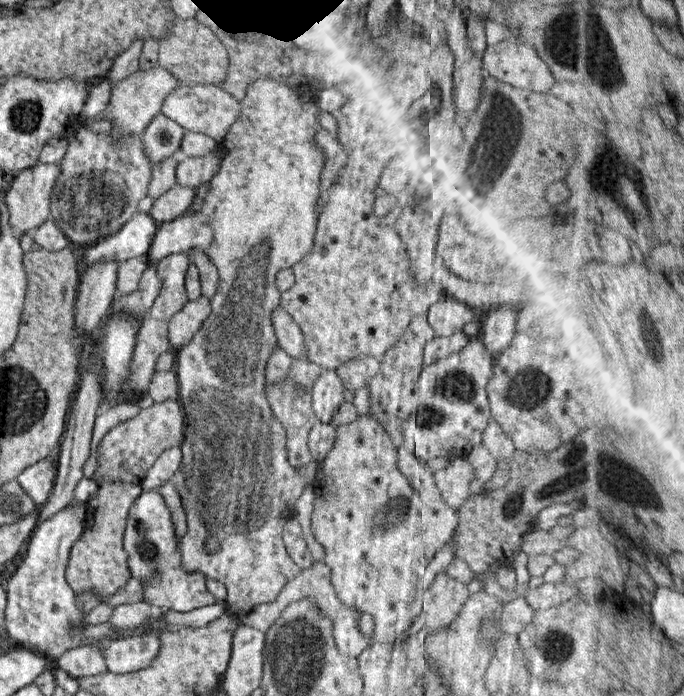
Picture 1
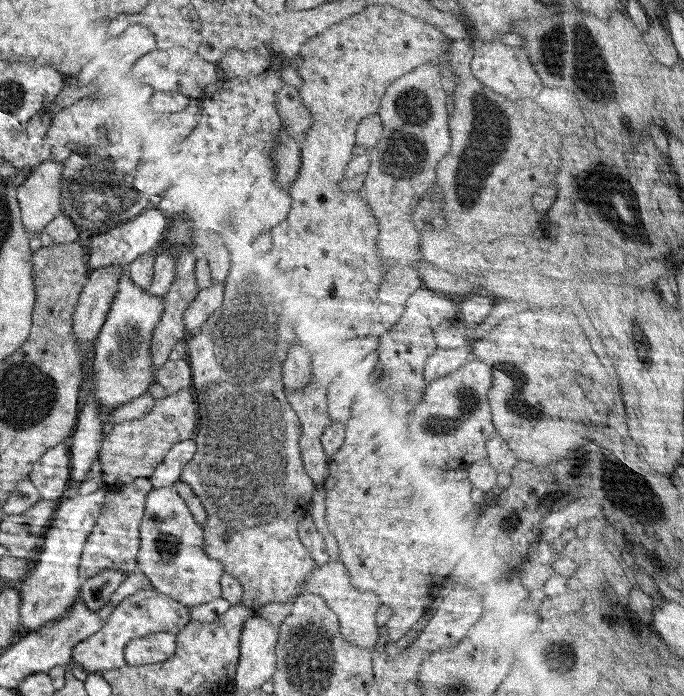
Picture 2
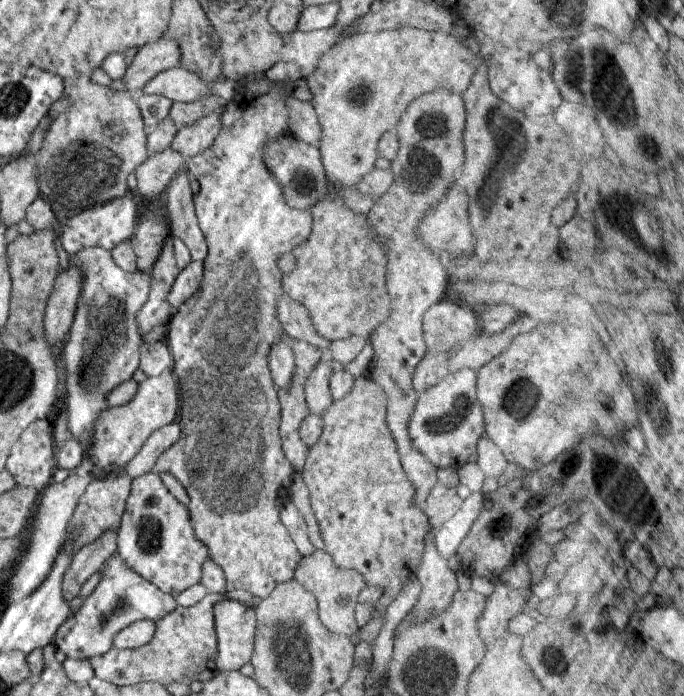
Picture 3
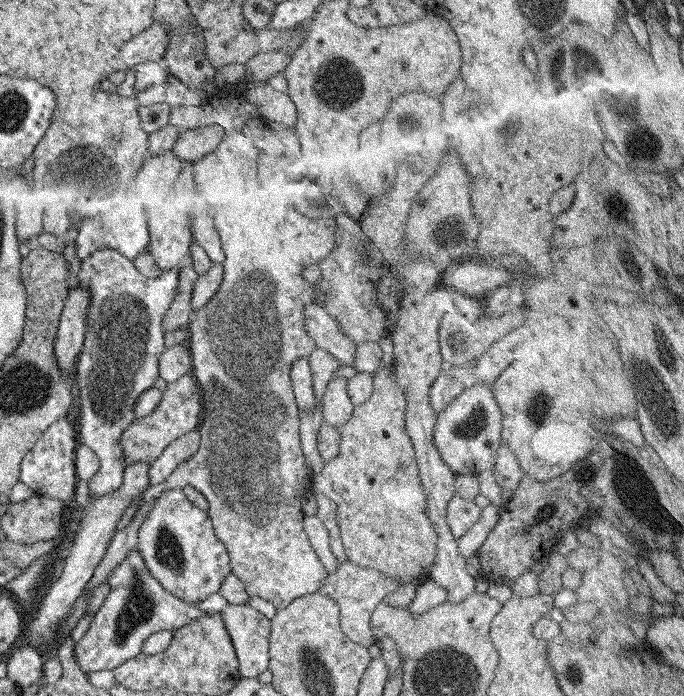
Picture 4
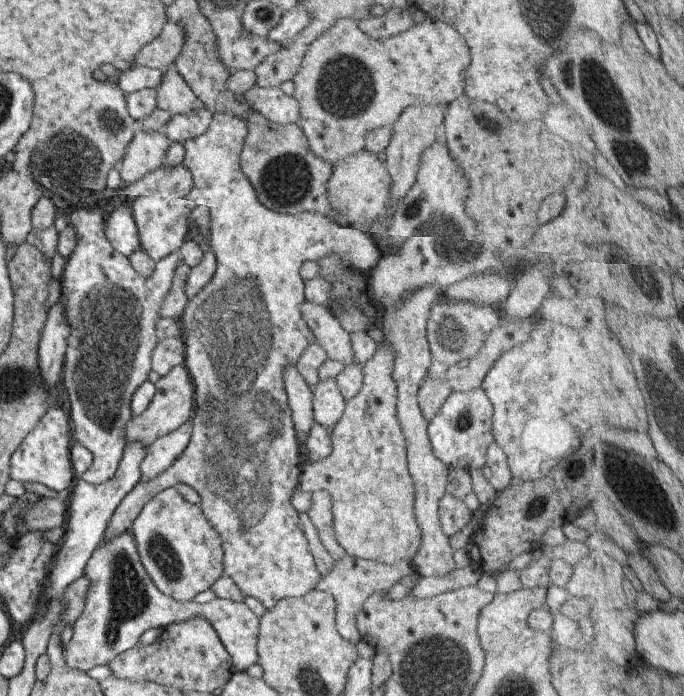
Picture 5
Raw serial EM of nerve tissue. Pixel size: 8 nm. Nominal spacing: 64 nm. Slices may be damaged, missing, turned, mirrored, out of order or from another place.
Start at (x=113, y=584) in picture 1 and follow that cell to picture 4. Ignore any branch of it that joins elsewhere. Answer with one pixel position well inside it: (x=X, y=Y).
(x=251, y=466)

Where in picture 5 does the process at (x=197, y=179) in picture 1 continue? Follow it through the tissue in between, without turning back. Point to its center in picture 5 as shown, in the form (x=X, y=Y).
(x=183, y=128)

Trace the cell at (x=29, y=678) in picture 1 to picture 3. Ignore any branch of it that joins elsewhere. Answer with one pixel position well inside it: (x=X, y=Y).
(x=31, y=624)

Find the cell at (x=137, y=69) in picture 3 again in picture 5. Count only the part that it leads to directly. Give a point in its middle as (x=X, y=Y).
(x=160, y=54)

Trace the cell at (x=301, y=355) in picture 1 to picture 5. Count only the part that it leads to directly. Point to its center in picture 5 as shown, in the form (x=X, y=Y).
(x=336, y=341)

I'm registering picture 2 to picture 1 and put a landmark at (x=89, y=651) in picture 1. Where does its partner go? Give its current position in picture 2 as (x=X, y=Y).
(x=102, y=643)

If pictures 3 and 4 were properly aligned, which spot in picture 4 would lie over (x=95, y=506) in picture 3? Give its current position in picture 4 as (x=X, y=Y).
(x=115, y=513)

